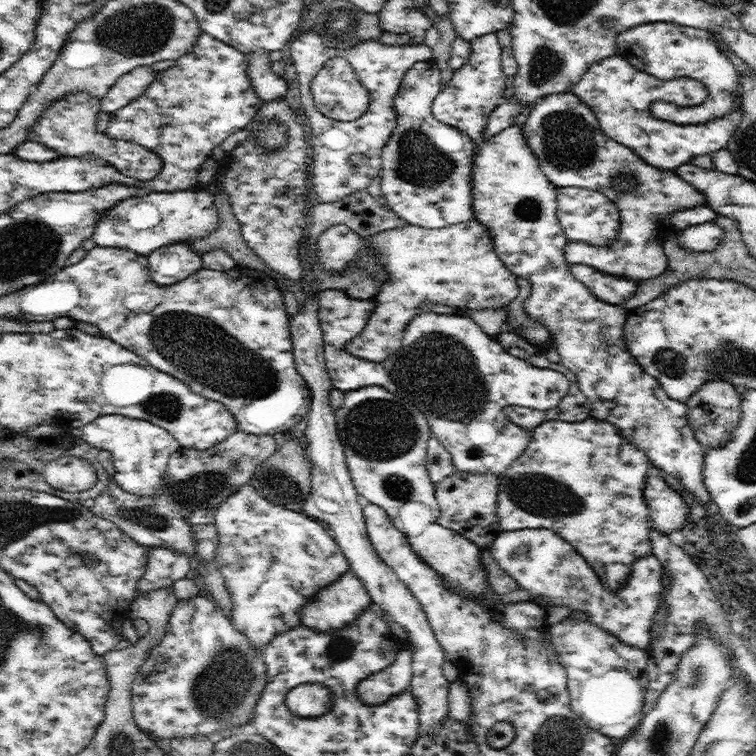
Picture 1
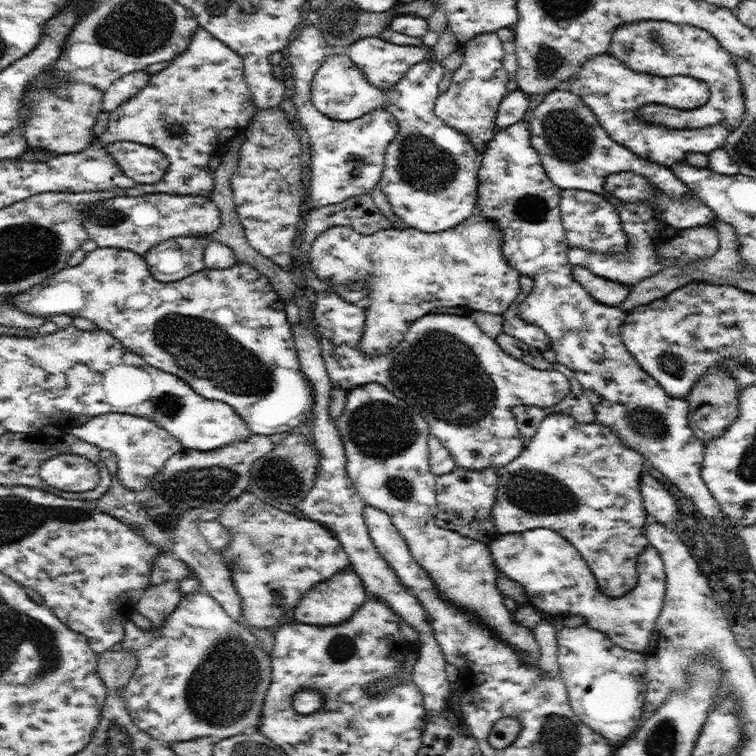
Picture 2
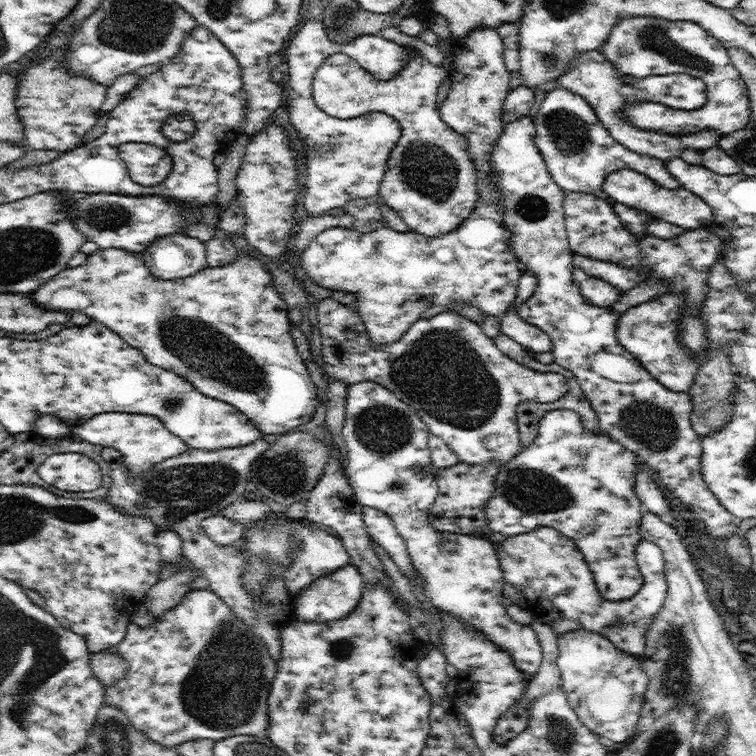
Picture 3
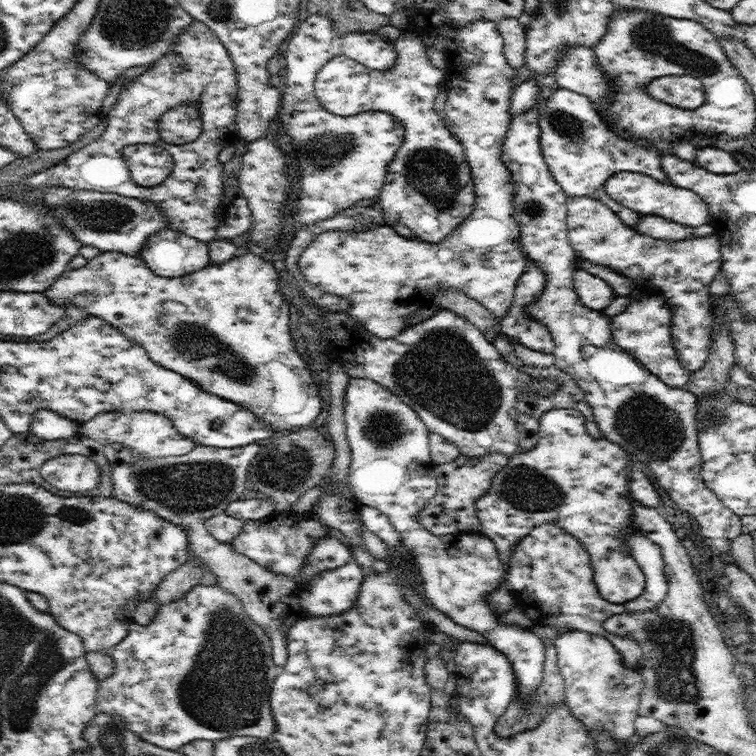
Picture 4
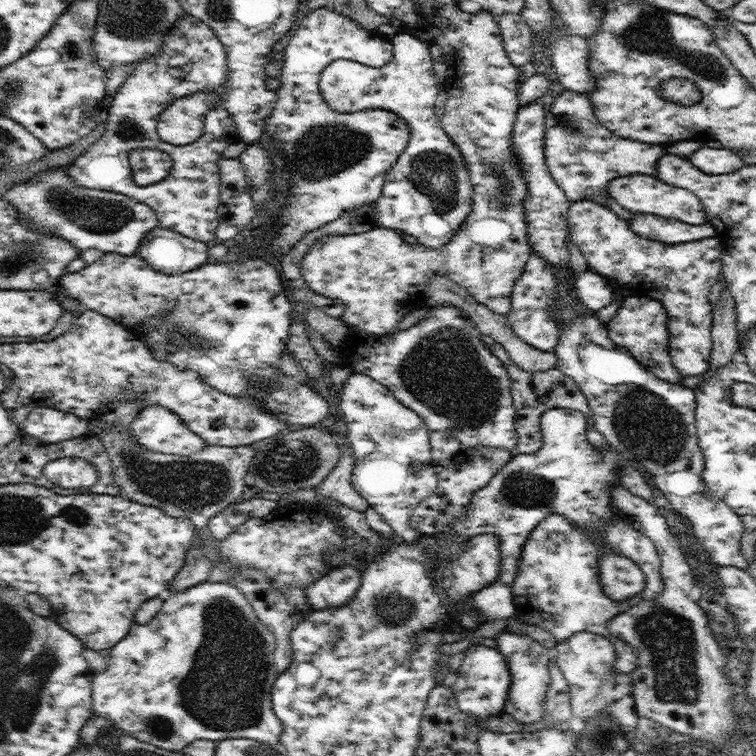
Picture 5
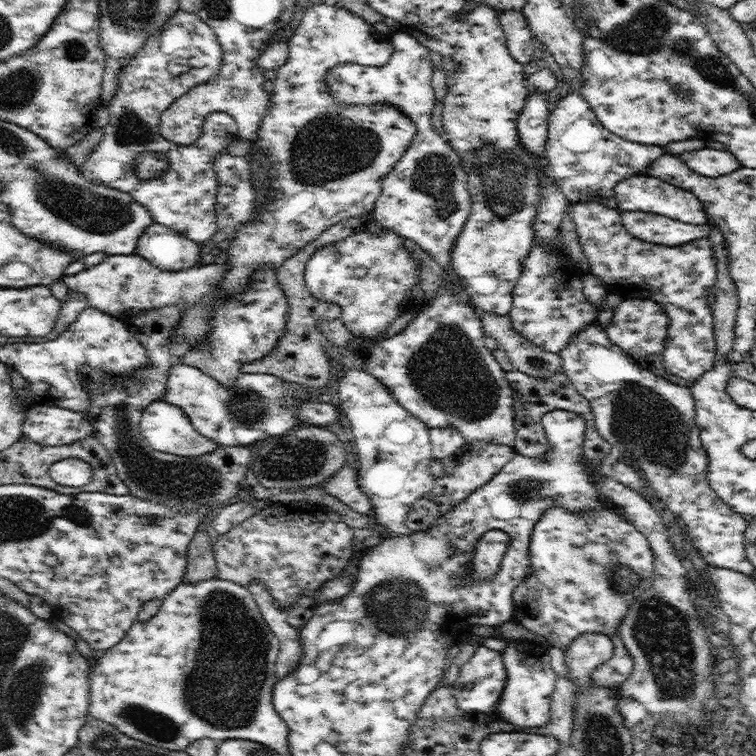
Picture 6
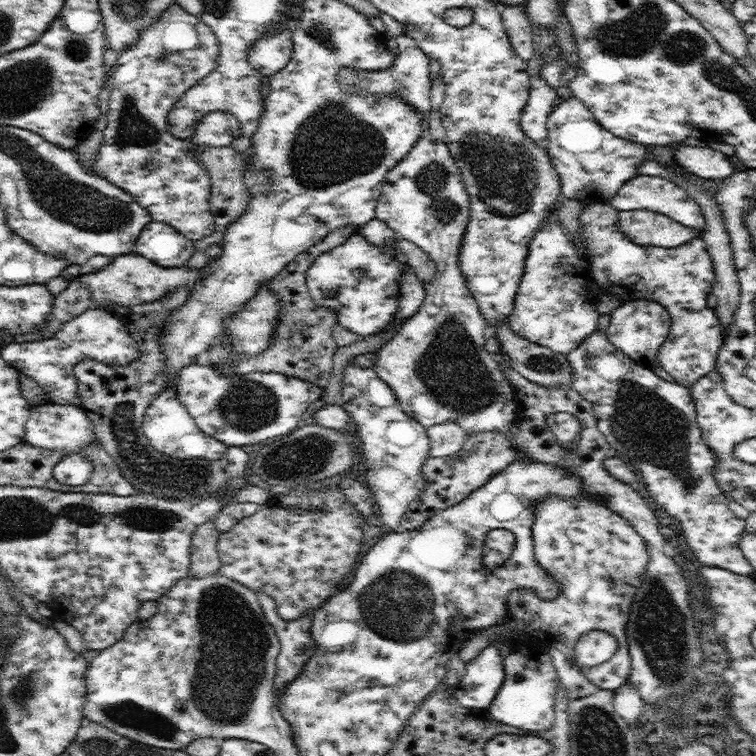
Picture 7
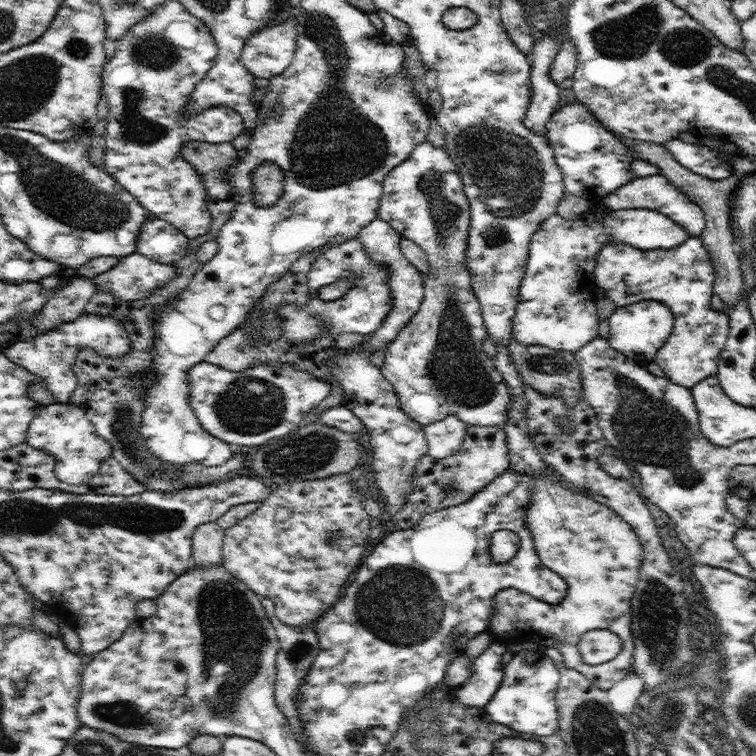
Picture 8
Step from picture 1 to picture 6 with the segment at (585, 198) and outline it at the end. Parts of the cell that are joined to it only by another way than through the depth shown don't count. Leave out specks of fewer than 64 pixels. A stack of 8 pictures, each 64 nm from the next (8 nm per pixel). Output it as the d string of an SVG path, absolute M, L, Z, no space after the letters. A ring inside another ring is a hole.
M594 202L572 203L572 206L579 243L589 262L589 272L603 280L608 286L608 293L619 294L622 300L627 298L654 300L663 306L669 318L669 328L662 351L664 366L674 376L680 376L688 382L697 381L715 365L717 359L713 307L708 305L707 300L708 295L713 293L717 279L717 260L711 242L706 237L677 246L646 242L632 236L624 228L620 210Z

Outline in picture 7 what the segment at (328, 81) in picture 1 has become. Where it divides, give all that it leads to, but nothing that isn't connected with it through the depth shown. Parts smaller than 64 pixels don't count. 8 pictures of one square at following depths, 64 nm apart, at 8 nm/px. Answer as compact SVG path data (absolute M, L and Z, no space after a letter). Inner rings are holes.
M406 34L395 38L398 47L398 57L392 67L384 71L356 71L356 69L340 69L338 82L344 86L344 94L362 94L364 98L371 96L380 98L384 94L394 94L412 105L422 114L422 135L414 144L412 150L391 168L385 176L382 195L375 208L375 217L385 222L395 232L395 237L408 239L417 244L433 260L437 273L425 285L425 299L420 310L411 318L403 321L402 328L387 340L376 355L378 360L372 368L379 378L384 380L395 392L402 410L417 420L424 428L434 424L442 424L447 420L457 422L466 435L477 432L498 431L507 437L516 426L515 391L513 385L505 378L499 369L499 364L486 350L485 340L488 338L487 320L482 316L478 303L467 287L467 280L459 263L459 252L466 227L470 220L470 200L466 185L455 158L451 155L446 141L437 142L430 137L427 119L430 116L430 58L420 51L416 41Z

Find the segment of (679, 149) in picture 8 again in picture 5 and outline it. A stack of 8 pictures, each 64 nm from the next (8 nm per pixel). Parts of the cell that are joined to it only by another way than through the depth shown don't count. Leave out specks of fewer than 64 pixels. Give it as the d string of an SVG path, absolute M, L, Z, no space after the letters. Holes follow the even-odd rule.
M706 145L696 150L688 159L696 168L712 175L736 172L744 164L742 158L735 151Z

